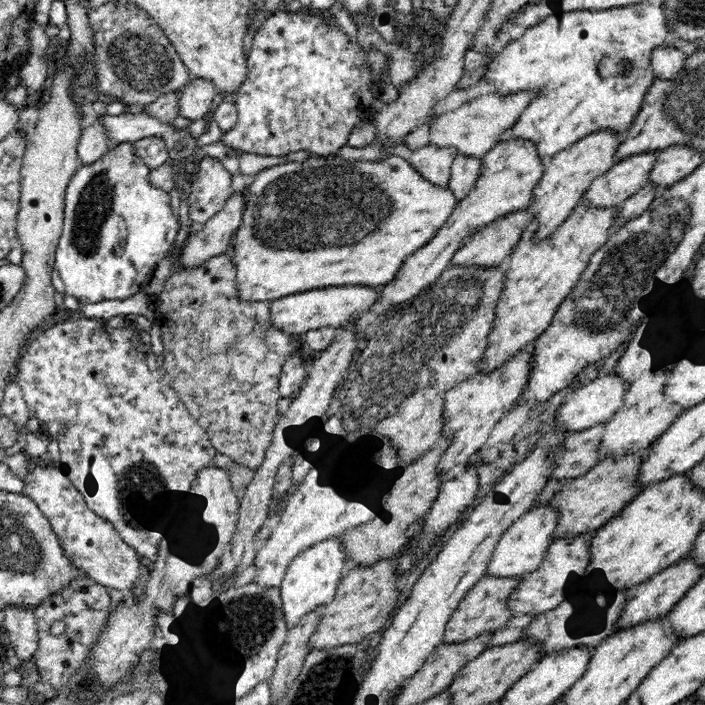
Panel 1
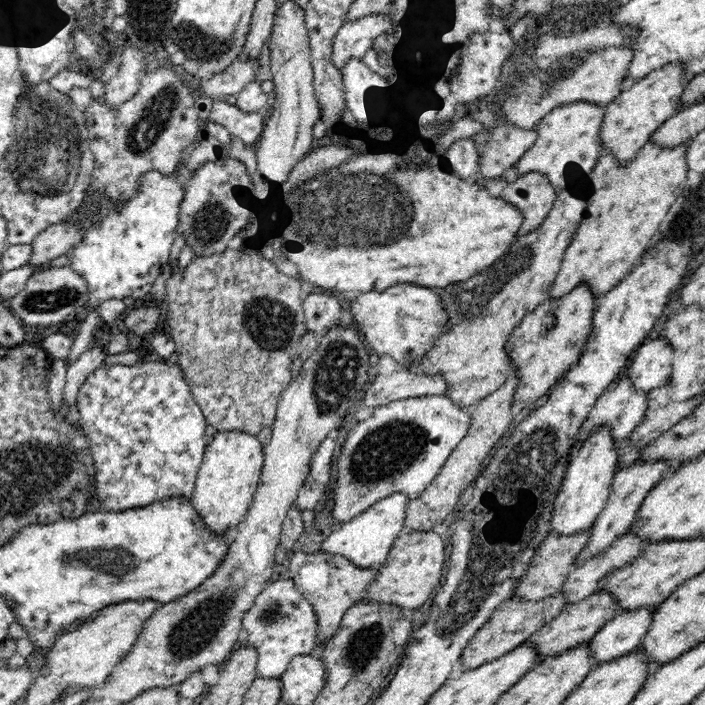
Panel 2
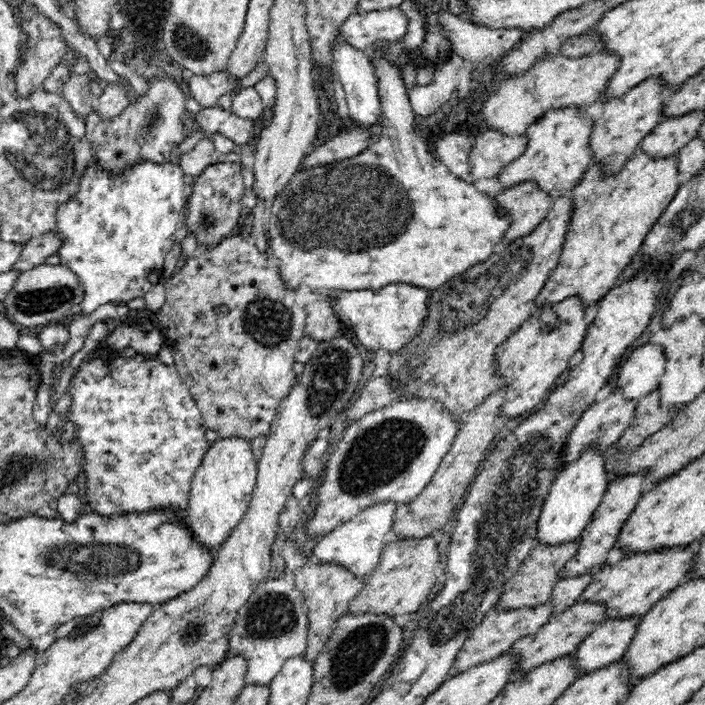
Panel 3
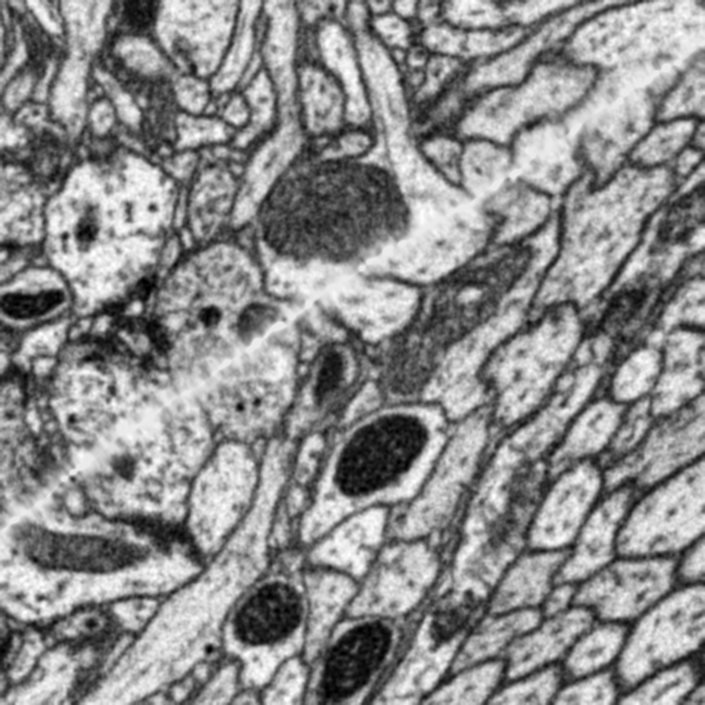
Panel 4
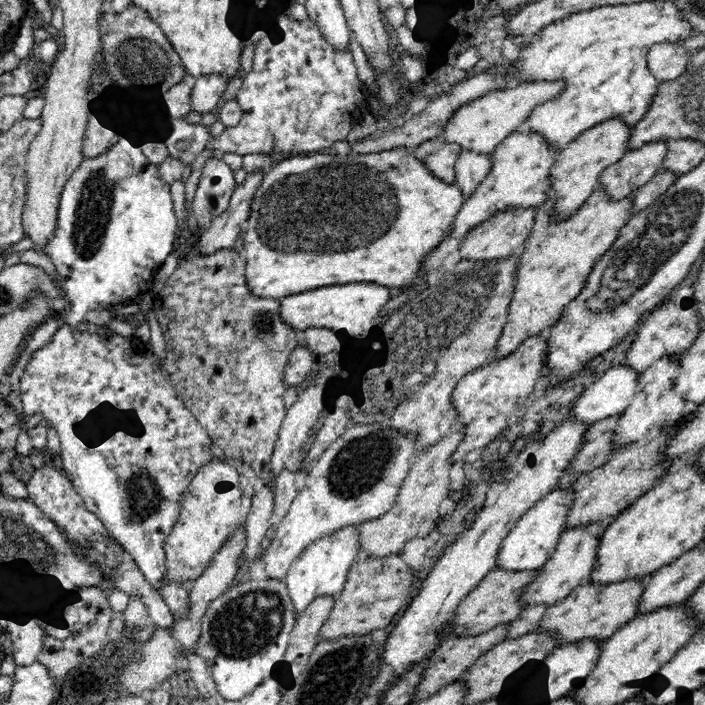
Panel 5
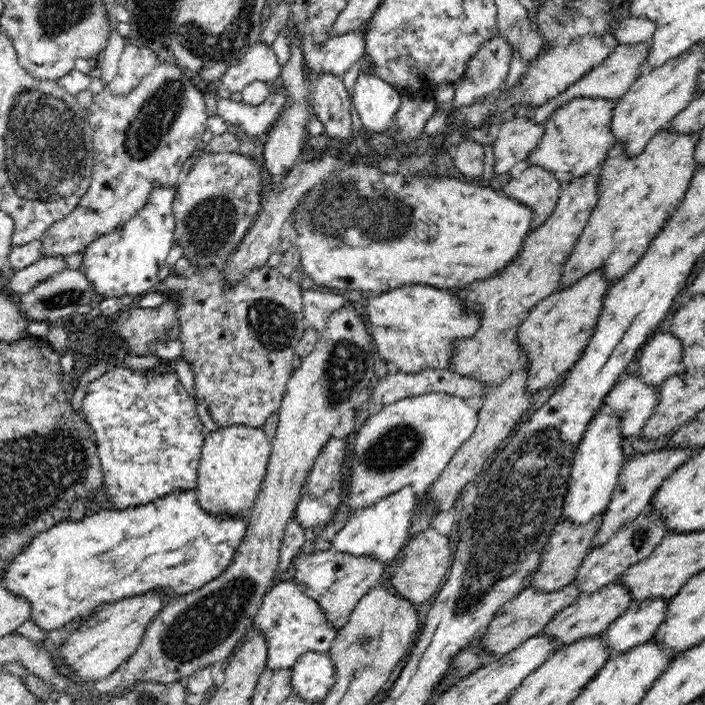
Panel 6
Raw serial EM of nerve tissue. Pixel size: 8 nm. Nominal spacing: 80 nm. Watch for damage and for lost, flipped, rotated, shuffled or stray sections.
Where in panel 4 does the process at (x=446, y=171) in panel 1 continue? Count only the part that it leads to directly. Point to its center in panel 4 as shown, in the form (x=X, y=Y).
(x=445, y=152)

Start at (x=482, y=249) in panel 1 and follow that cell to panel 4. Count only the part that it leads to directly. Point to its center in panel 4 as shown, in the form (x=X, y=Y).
(x=522, y=210)

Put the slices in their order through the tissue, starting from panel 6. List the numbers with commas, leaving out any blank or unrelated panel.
6, 2, 3, 4, 5, 1

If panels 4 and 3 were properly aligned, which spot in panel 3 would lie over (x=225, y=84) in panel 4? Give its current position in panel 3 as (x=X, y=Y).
(x=230, y=80)

